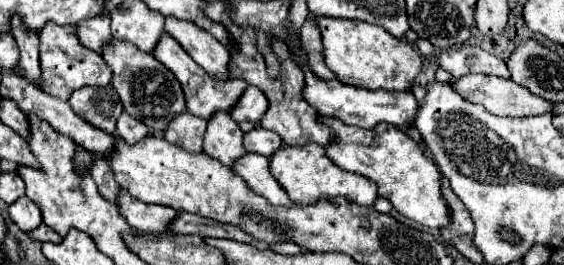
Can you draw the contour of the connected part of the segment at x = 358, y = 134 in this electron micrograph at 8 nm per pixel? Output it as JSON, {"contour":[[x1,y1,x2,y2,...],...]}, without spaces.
{"contour":[[319,116,323,118,323,122,327,122,327,126,331,126,333,134,335,134,335,142,331,142,331,146,325,146,325,154,343,170,349,172,357,172,369,180,373,180,377,184,377,192,379,196,387,198,395,210,399,210,403,216,429,226,429,228,441,228,449,224,449,208,445,204,445,200,441,198,441,184,439,184,439,168,437,164,425,156,423,148,411,140,403,130,399,130,397,126,391,126,387,122,381,122,379,126,375,126,375,130,363,130,363,128,355,128,355,126,347,126,343,122,339,122,337,118,327,118,327,116]]}

